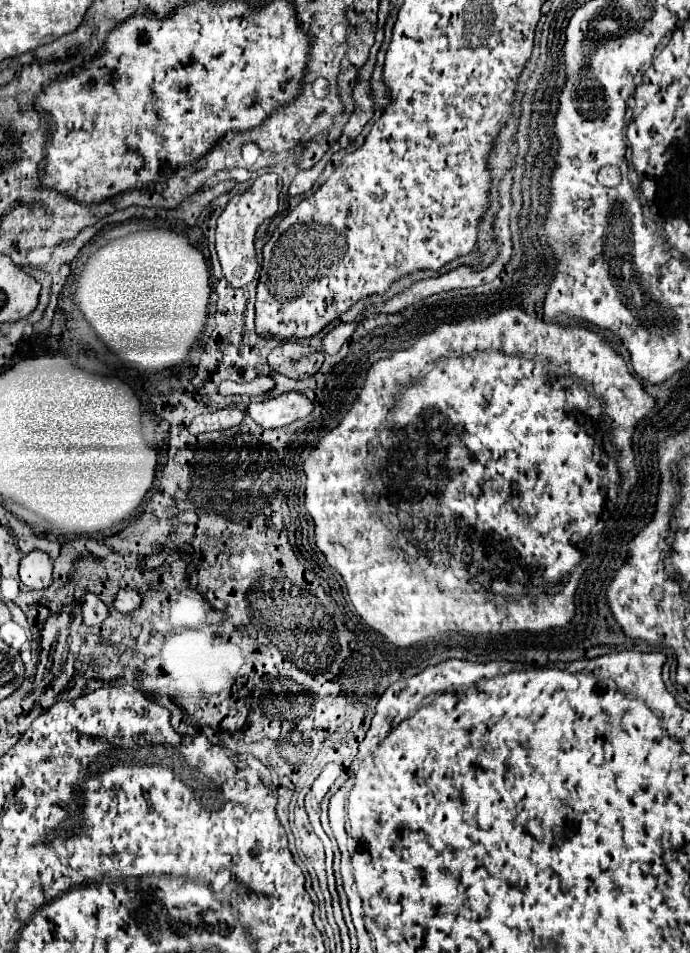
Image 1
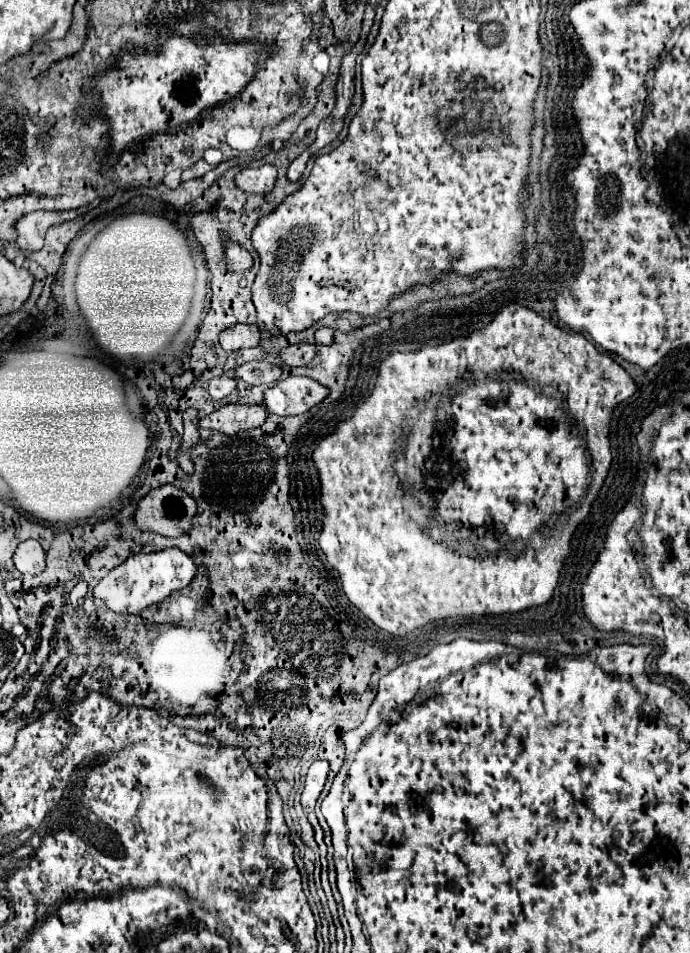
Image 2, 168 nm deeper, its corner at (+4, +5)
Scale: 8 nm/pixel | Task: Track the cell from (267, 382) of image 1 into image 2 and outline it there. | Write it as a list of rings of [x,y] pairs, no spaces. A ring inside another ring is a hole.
[[[212,377],[210,379],[210,395],[212,399],[222,399],[228,393],[232,393],[236,389],[236,379],[228,379],[228,377]]]

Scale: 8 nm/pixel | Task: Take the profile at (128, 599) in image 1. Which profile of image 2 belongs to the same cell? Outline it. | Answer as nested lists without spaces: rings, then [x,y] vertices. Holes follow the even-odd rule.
[[[176,547],[148,555],[134,555],[116,569],[112,569],[96,585],[96,597],[102,599],[106,607],[114,613],[140,613],[148,605],[164,601],[172,591],[184,589],[192,581],[194,573],[196,573],[194,561]]]

